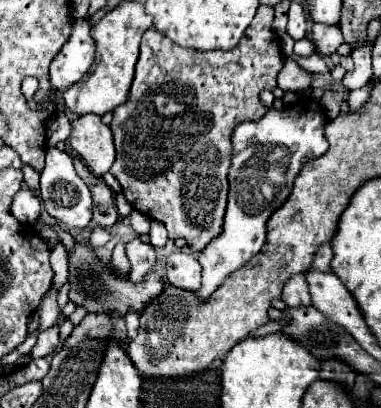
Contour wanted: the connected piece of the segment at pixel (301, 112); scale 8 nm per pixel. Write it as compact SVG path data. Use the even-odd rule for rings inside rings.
M302 100L286 106L284 110L270 108L258 122L240 122L232 132L232 166L228 174L230 194L224 216L224 230L212 244L198 254L202 266L202 286L196 290L200 302L208 300L232 270L248 262L266 242L266 220L272 212L286 202L292 192L292 184L308 160L320 158L328 152L328 140L324 136L326 112L316 100Z

